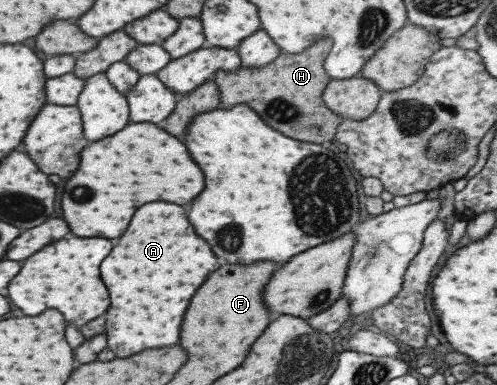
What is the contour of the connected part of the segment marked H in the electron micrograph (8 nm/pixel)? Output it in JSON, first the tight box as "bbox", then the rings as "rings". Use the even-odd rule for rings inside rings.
{"bbox":[212,39,341,145],"rings":[[[321,39],[307,51],[299,54],[281,52],[275,61],[265,67],[239,67],[237,71],[219,71],[212,78],[220,91],[220,107],[231,109],[239,103],[247,104],[265,119],[273,129],[293,139],[305,139],[307,143],[332,145],[341,115],[331,111],[323,103],[323,94],[331,76],[325,71],[324,61],[331,49],[329,39]],[[275,105],[275,107],[269,107]]]}

